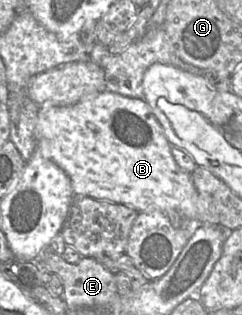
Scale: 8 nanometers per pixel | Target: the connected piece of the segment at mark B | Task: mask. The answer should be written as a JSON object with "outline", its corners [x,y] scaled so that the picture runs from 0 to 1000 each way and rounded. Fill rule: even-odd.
{"outline":[[[434,286],[298,333],[165,340],[157,346],[149,387],[149,467],[153,463],[165,470],[178,495],[211,505],[281,556],[306,619],[360,622],[413,638],[508,648],[570,673],[620,667],[682,673],[702,663],[723,663],[769,695],[814,695],[818,616],[793,581],[785,549],[760,546],[727,521],[702,479],[707,460],[698,448],[682,435],[665,400],[632,365],[620,340],[591,314],[537,311]]]}

